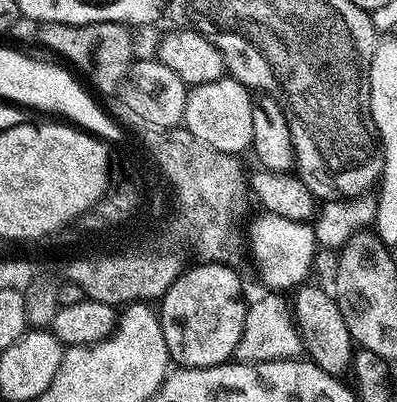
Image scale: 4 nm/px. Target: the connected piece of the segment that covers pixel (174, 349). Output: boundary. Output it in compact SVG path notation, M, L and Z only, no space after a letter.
M199 262L196 268L188 267L173 286L169 286L157 308L168 357L184 368L208 368L228 363L241 338L247 306L238 274L226 268L223 262Z

